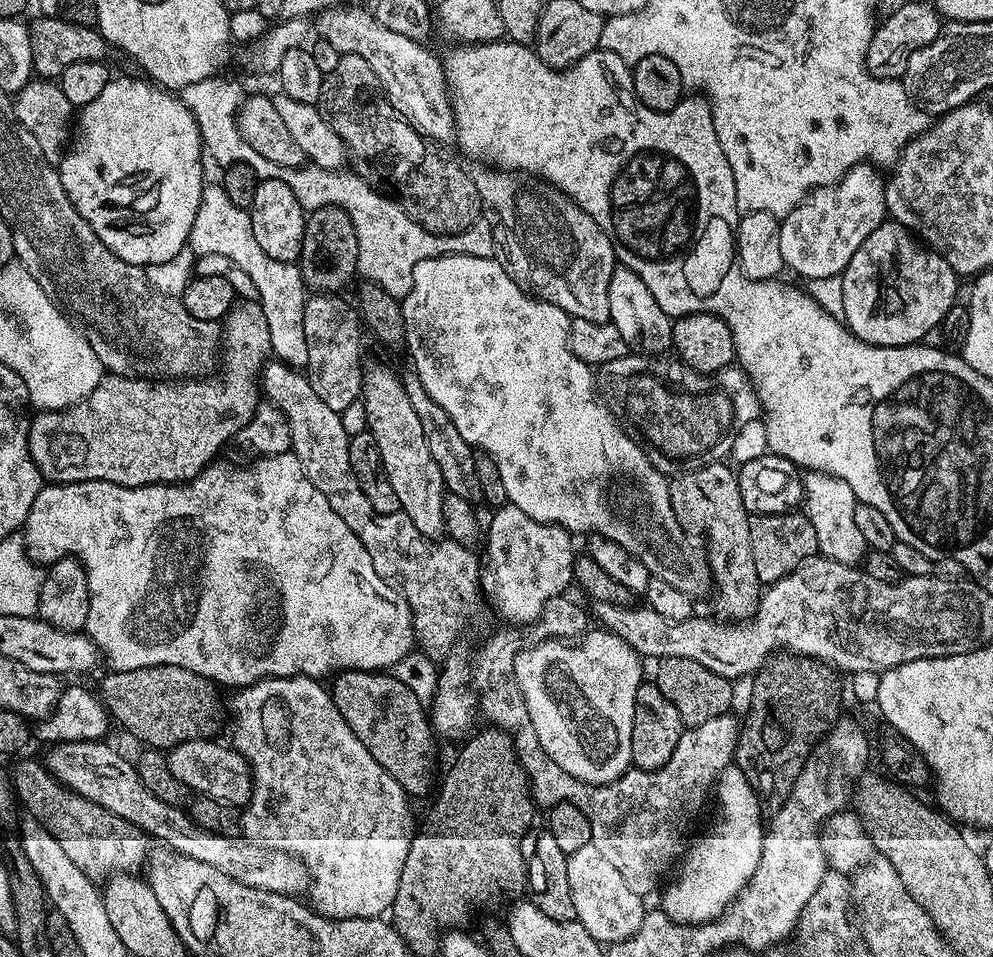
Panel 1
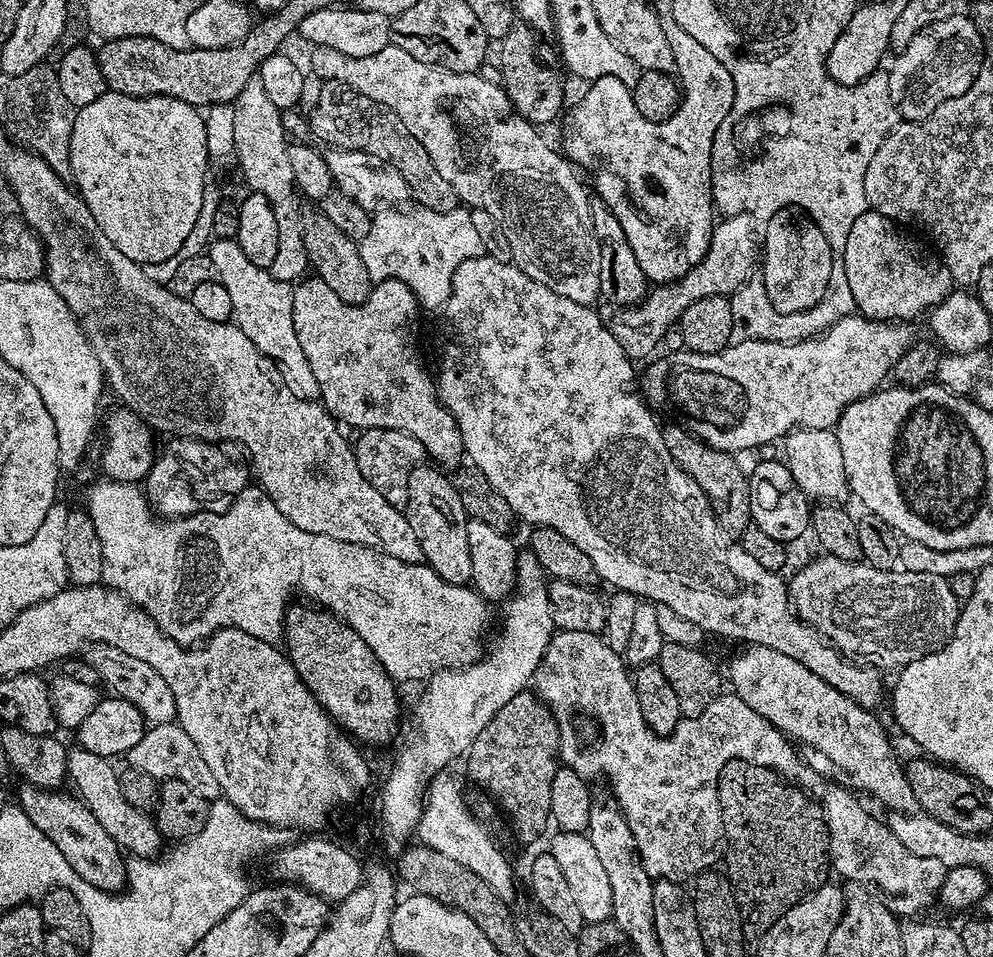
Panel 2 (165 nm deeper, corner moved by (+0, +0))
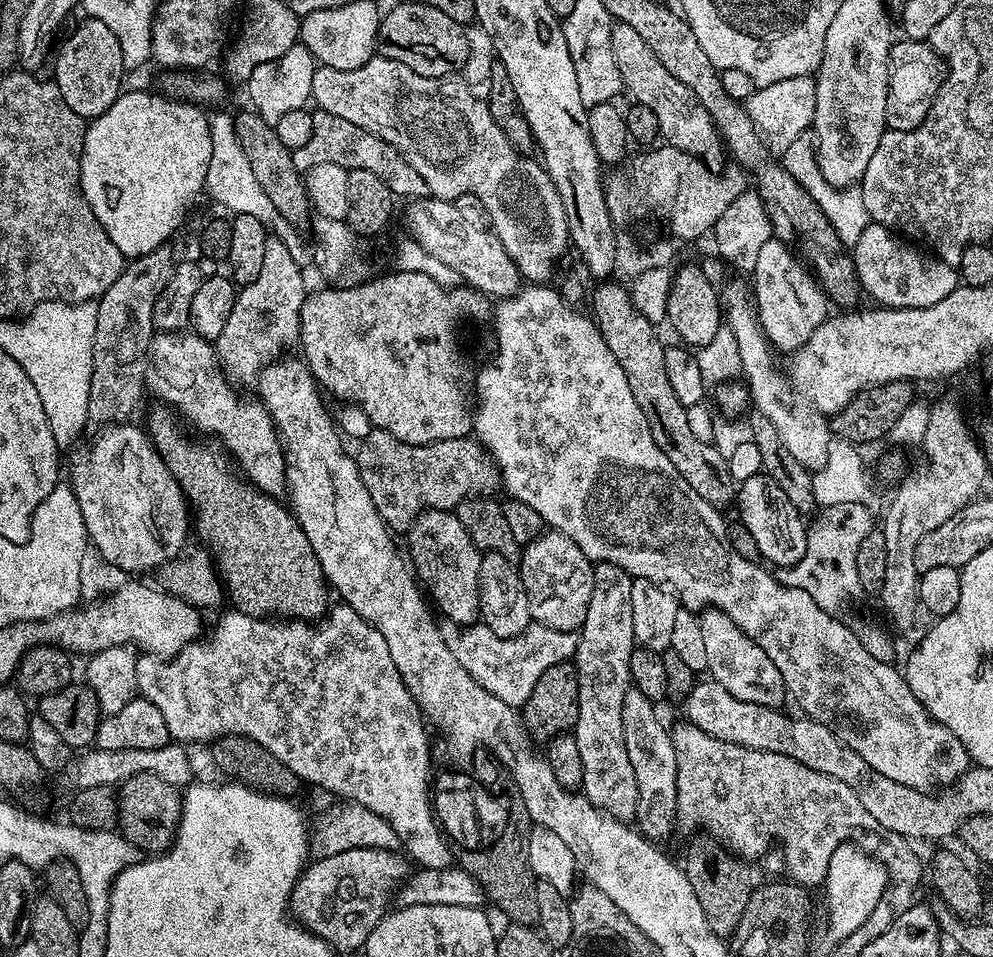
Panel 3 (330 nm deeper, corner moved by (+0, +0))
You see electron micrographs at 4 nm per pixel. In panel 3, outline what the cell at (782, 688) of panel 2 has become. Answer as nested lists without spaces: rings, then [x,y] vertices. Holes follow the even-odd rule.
[[[705,608],[699,613],[702,639],[706,650],[707,675],[716,680],[734,698],[742,698],[742,702],[754,702],[758,706],[767,708],[780,708],[786,700],[782,674],[770,658],[744,633],[725,612],[716,608]]]

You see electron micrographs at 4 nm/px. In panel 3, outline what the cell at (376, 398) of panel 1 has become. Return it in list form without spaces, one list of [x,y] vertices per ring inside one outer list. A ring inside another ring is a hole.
[[[429,508],[421,512],[416,521],[412,523],[412,527],[408,529],[406,539],[408,539],[409,553],[407,552],[407,555],[410,557],[411,567],[414,569],[419,583],[426,589],[431,603],[435,607],[436,604],[440,607],[440,612],[444,615],[443,619],[461,626],[477,623],[480,620],[478,566],[482,553],[470,538],[470,534],[466,534],[466,526],[462,526],[462,522],[458,522],[455,511]]]

